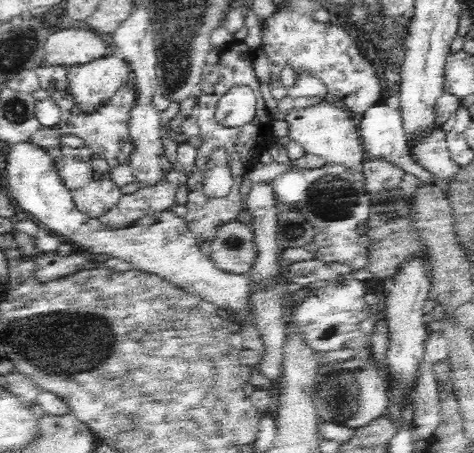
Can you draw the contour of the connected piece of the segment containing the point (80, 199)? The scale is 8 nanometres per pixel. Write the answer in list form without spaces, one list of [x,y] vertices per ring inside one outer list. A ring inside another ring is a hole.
[[[93,177],[91,183],[72,193],[76,208],[82,214],[94,218],[104,215],[112,207],[115,207],[122,195],[111,177],[104,177],[104,179]]]

